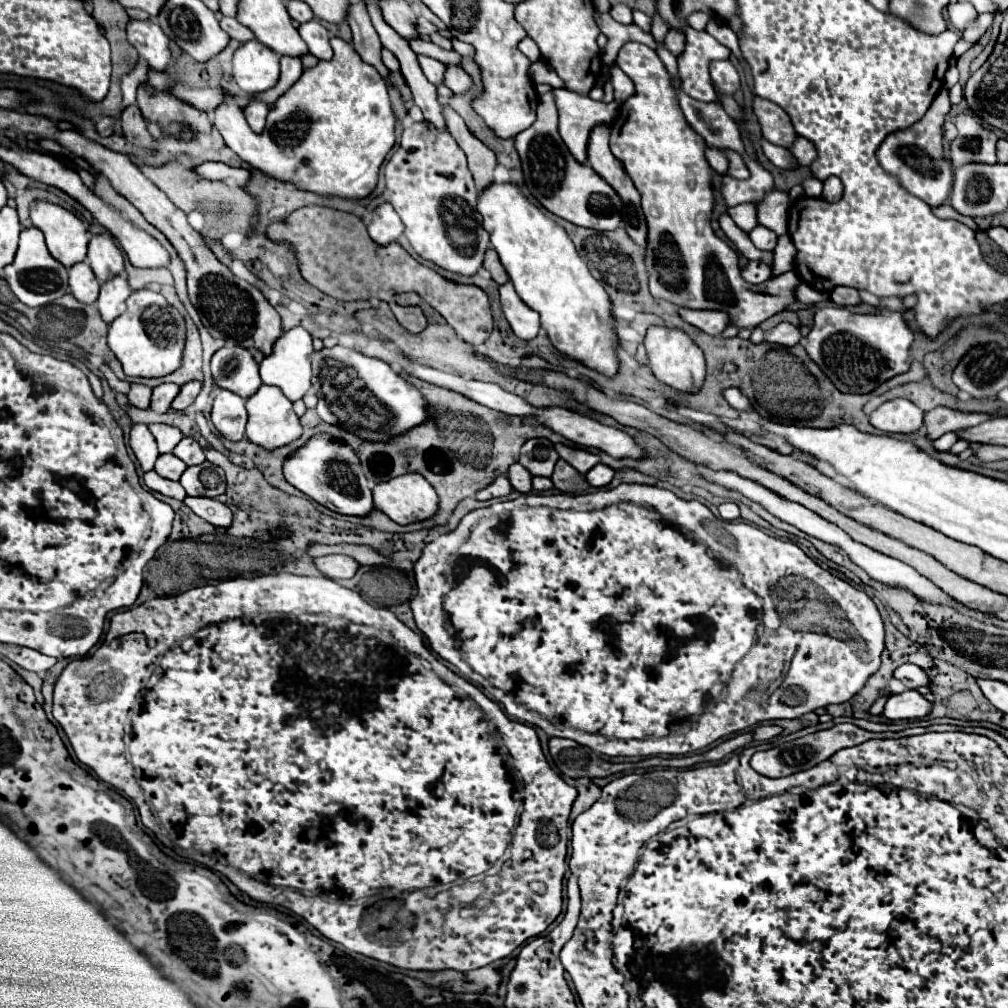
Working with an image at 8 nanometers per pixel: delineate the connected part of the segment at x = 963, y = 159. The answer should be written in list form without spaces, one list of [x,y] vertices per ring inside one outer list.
[[[973,111],[961,113],[961,115],[955,119],[955,125],[957,125],[959,135],[957,135],[957,139],[953,141],[953,145],[951,145],[951,163],[953,163],[953,167],[961,167],[961,165],[973,163],[973,161],[977,161],[977,163],[997,163],[995,147],[997,147],[997,139],[999,139],[999,137],[997,137],[991,129],[987,129],[987,127],[981,123],[981,119],[975,117]]]

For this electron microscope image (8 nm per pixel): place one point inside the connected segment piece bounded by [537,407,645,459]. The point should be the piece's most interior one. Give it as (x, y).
(580, 429)

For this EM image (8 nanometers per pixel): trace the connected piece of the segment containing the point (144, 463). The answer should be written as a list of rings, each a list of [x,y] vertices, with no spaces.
[[[133,425],[131,437],[129,437],[129,445],[131,445],[141,469],[143,471],[151,471],[155,461],[157,461],[157,457],[159,457],[159,453],[157,453],[155,437],[147,429],[147,425]]]

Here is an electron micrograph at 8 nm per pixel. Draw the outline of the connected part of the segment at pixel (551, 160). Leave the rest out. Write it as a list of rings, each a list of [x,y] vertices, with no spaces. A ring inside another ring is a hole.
[[[553,91],[539,97],[537,121],[523,133],[515,137],[515,149],[521,157],[523,179],[529,193],[553,215],[577,225],[595,229],[599,233],[613,231],[621,223],[621,199],[617,193],[589,167],[573,159],[569,149],[557,131],[557,107],[553,101]]]

